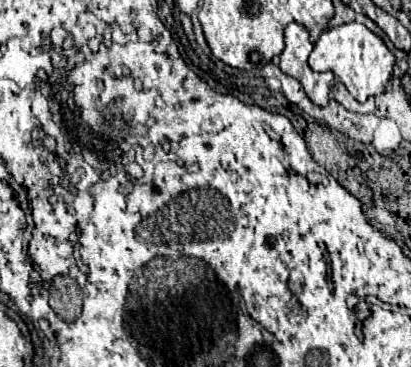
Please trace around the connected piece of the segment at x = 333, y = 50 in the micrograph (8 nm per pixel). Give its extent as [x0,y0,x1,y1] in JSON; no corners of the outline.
[309,22,395,102]

